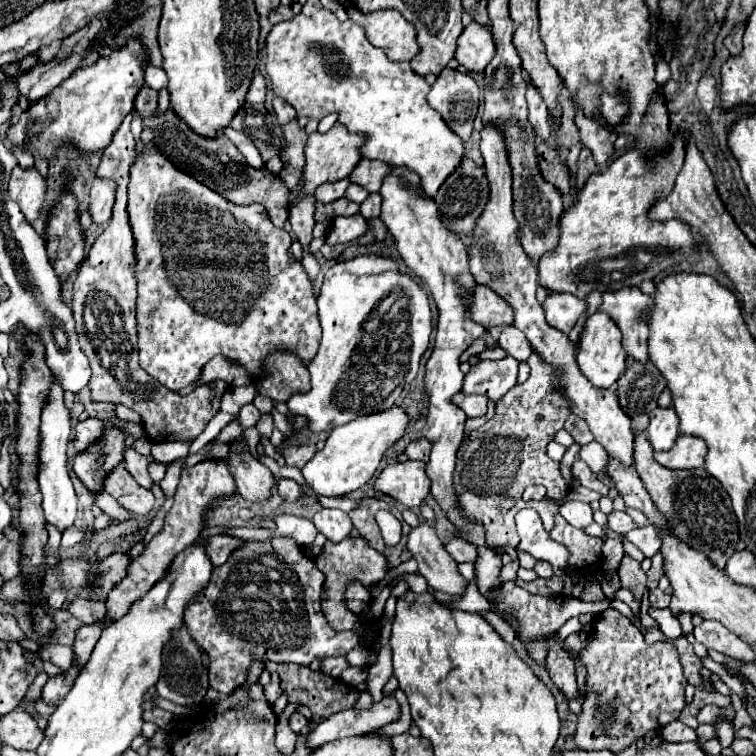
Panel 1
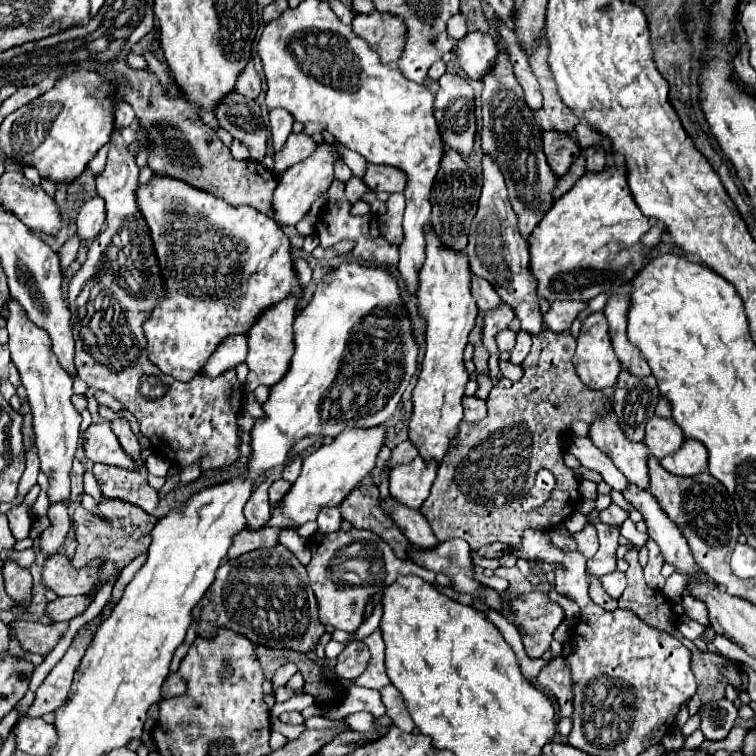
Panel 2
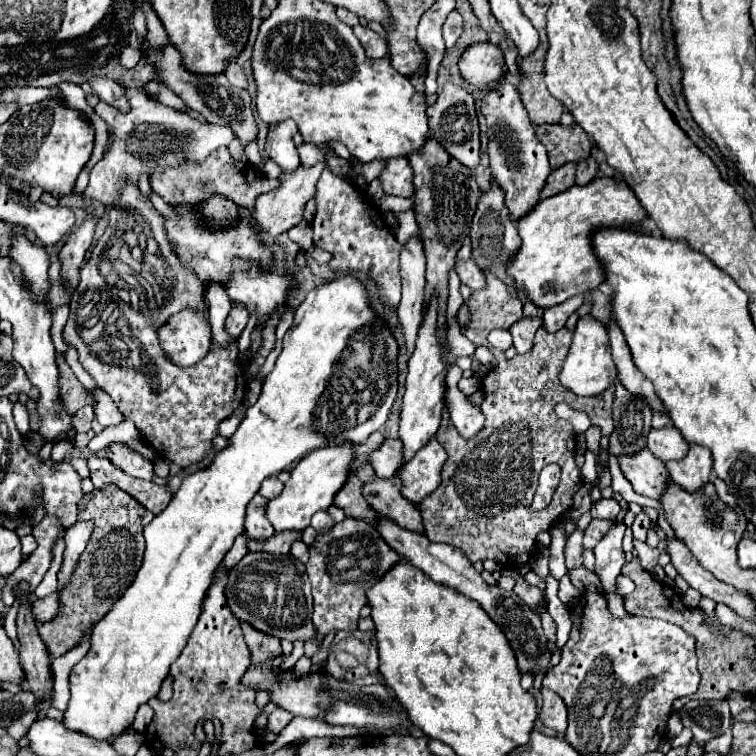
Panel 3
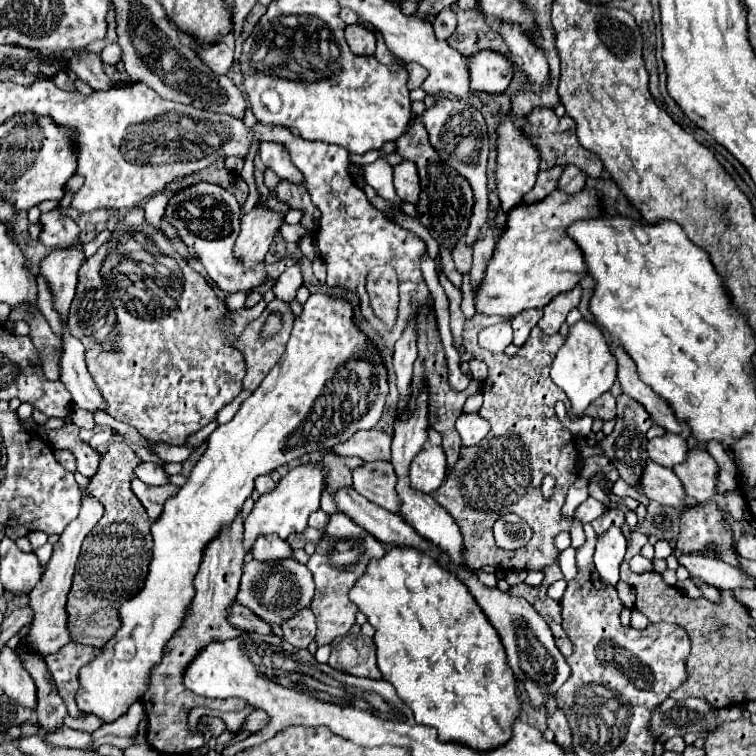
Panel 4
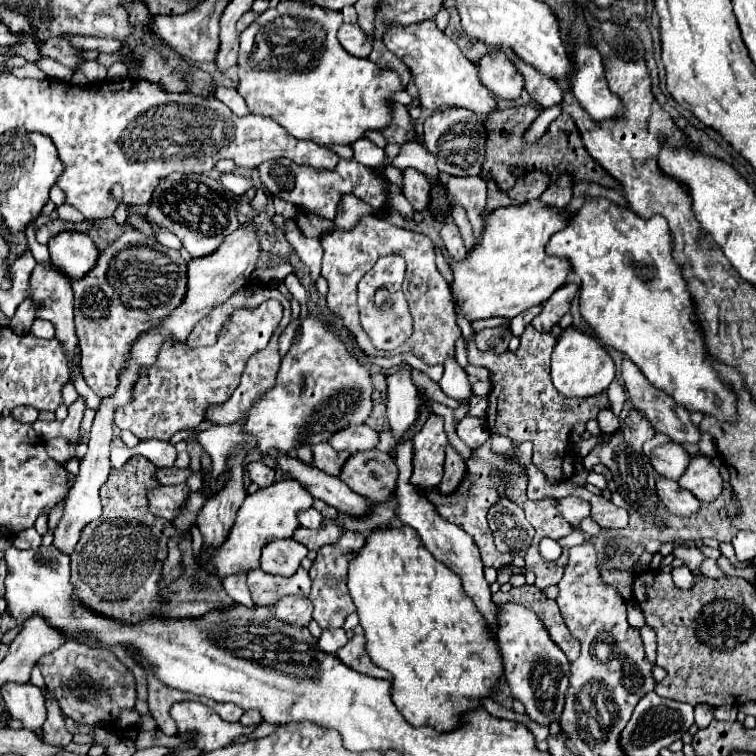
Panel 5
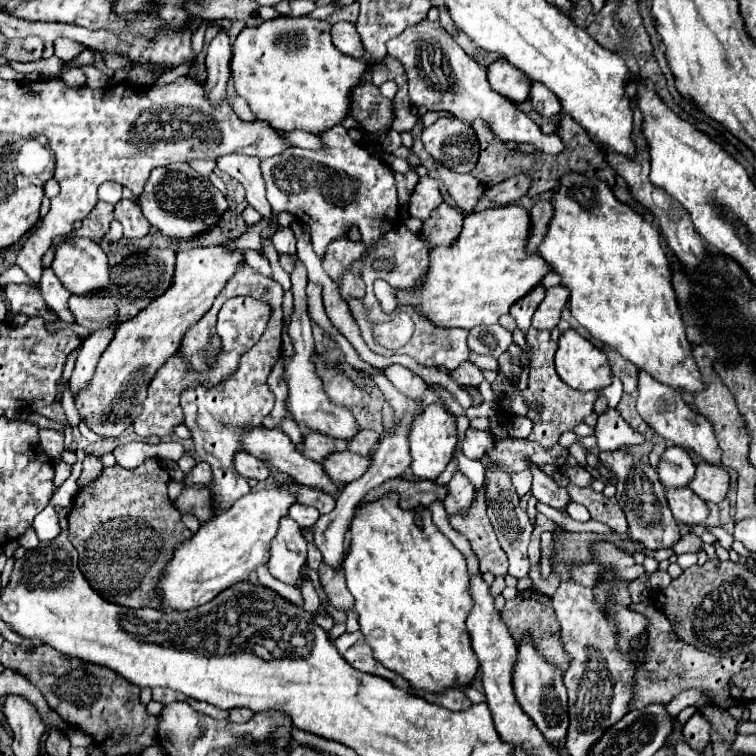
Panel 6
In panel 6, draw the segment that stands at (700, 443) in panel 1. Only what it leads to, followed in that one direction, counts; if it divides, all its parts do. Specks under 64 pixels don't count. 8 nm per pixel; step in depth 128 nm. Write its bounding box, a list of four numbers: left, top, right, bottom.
[690,462,730,504]

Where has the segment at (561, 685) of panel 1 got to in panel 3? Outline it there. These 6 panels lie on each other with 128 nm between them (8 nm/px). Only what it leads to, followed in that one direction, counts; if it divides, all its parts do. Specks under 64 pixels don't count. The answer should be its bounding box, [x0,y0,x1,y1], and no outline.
[540,688,566,734]

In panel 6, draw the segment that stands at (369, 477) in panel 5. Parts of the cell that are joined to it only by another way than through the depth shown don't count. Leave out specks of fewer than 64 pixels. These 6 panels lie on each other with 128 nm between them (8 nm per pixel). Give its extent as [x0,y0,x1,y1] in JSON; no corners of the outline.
[322,450,370,484]

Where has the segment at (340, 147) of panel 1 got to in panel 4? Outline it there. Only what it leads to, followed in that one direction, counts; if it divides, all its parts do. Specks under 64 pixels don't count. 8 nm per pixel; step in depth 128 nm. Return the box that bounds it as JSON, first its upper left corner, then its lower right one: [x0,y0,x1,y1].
[234,200,284,270]

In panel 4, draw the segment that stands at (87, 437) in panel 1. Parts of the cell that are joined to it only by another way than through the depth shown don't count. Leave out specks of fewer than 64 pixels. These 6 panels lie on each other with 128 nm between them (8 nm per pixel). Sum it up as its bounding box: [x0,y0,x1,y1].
[136,462,168,486]

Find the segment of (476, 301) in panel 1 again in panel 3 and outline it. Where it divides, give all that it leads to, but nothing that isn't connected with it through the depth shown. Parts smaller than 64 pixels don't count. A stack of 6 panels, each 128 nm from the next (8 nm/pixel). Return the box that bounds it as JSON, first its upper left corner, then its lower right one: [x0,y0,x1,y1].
[456,258,484,290]

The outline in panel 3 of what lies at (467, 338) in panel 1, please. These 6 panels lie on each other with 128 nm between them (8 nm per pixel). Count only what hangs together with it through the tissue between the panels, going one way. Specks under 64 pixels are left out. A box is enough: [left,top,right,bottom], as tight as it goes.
[398,298,448,464]

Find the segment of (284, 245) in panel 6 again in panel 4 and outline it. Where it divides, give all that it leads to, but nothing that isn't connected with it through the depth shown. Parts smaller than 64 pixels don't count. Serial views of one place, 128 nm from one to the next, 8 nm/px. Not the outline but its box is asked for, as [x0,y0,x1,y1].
[332,428,392,462]

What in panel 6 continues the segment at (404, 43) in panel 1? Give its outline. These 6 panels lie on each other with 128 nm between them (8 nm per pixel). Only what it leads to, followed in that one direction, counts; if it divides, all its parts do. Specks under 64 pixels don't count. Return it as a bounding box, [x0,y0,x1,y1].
[332,22,364,58]

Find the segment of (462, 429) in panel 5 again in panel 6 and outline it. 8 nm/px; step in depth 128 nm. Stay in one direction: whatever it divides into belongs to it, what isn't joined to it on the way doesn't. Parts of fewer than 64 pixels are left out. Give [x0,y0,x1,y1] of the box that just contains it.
[464,430,492,460]

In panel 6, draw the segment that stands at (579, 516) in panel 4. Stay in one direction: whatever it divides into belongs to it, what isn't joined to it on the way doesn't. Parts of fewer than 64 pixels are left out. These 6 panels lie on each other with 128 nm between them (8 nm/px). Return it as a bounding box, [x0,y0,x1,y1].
[526,460,570,510]

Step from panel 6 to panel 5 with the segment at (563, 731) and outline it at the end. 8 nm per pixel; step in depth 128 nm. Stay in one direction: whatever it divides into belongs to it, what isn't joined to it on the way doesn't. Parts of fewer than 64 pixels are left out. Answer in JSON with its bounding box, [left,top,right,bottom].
[496,604,568,726]

